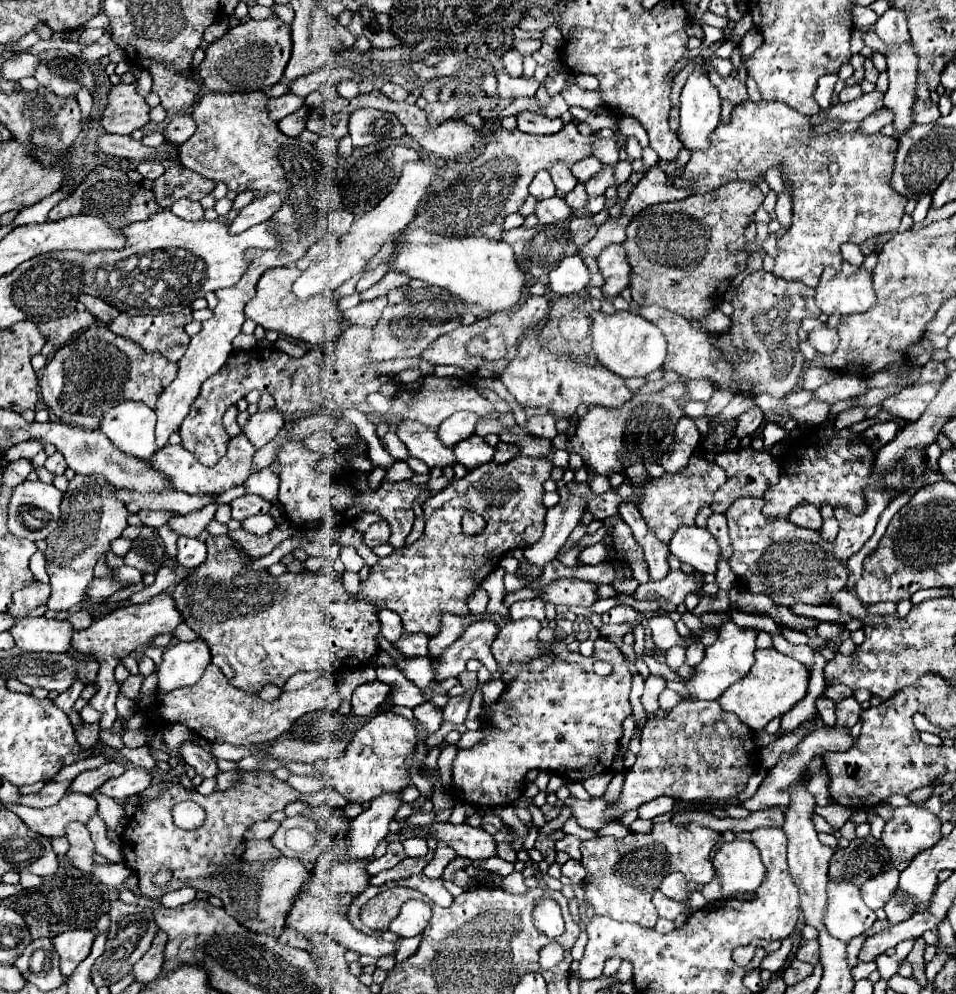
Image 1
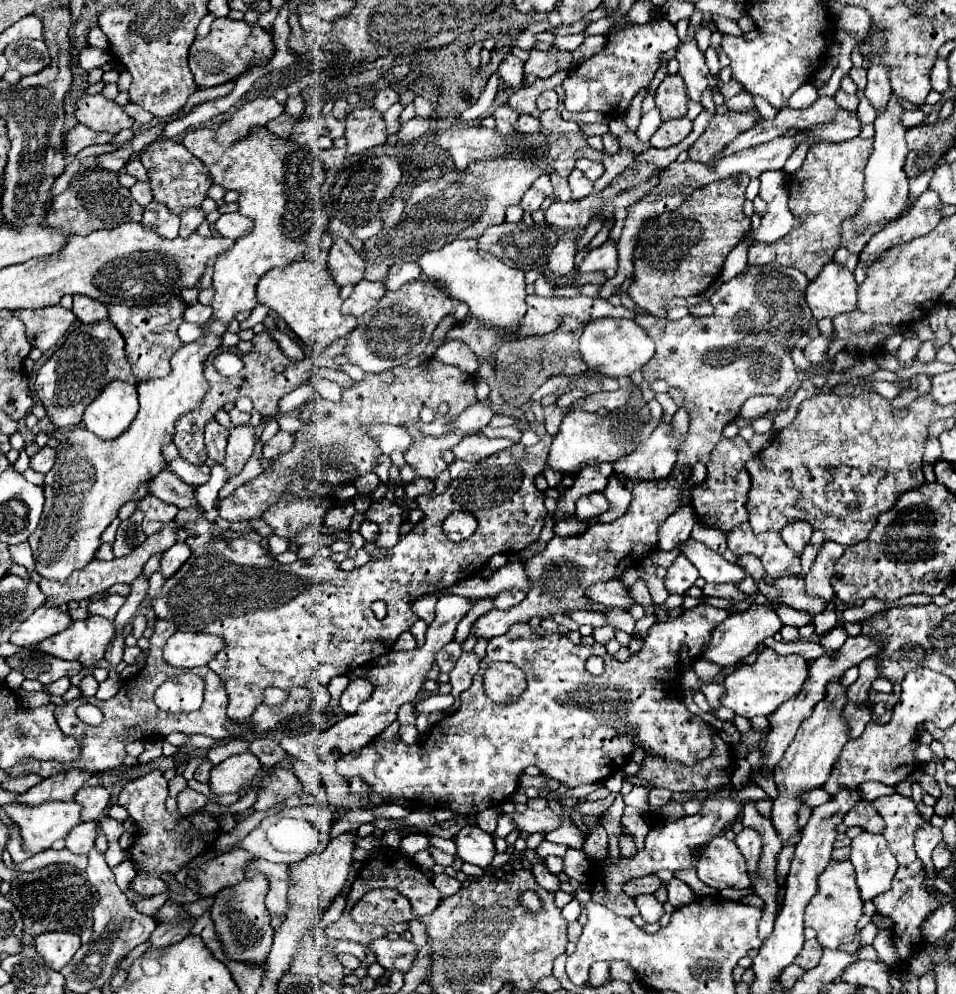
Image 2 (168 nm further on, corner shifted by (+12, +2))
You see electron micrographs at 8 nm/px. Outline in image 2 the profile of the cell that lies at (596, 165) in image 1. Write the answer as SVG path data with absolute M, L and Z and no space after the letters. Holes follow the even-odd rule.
M578 159L576 161L576 169L580 169L590 181L596 181L604 173L604 165L602 163L594 163L590 159Z

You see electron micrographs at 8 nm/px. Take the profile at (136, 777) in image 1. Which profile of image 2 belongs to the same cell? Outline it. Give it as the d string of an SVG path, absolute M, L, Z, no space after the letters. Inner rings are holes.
M82 787L76 793L74 801L82 805L82 811L80 811L82 821L98 821L108 807L110 791L106 787Z

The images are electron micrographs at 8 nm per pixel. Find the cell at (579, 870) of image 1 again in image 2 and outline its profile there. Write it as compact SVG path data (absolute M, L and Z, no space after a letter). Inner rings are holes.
M568 847L566 855L564 855L564 873L570 879L576 879L576 881L584 883L588 879L588 869L590 869L590 861L584 855L584 851Z

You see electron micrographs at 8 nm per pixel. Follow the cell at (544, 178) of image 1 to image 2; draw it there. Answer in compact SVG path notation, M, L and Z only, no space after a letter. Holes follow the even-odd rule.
M528 189L528 191L524 193L522 201L520 201L520 207L522 207L526 213L534 213L536 209L540 209L542 201L544 201L544 195L542 195L540 191L536 191L536 189Z

